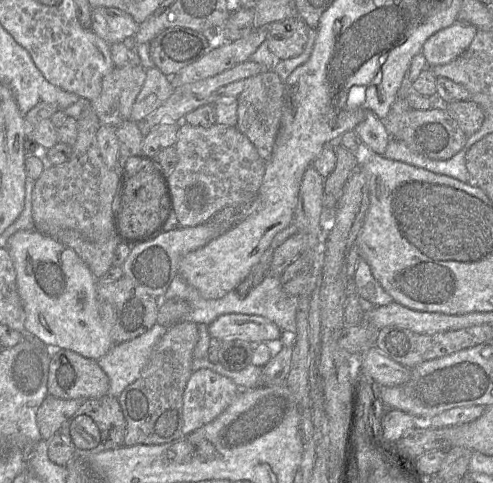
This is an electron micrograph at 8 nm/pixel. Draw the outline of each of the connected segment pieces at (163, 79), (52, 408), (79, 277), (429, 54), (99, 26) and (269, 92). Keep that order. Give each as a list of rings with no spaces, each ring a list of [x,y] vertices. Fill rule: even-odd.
[[[157,67],[146,69],[146,79],[133,104],[129,120],[142,121],[160,107],[173,91],[170,78]]]
[[[47,395],[37,411],[37,425],[42,440],[49,441],[53,435],[88,399],[61,399]]]
[[[36,229],[21,230],[13,234],[5,247],[16,271],[17,289],[26,314],[25,338],[36,338],[46,347],[74,351],[81,356],[98,361],[114,345],[111,332],[116,320],[114,307],[98,298],[97,279],[74,250],[55,238]]]
[[[454,23],[430,36],[422,48],[428,67],[448,64],[458,58],[469,48],[477,31],[474,26]]]
[[[97,7],[91,10],[91,29],[109,45],[133,39],[139,24],[117,8]]]
[[[272,70],[241,80],[245,80],[245,88],[237,97],[236,127],[251,141],[260,157],[268,162],[280,128],[285,101],[285,82]]]

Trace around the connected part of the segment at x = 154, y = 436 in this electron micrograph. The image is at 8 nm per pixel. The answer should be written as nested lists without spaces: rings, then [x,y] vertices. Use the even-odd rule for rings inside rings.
[[[180,321],[169,326],[153,347],[139,378],[117,398],[126,420],[124,446],[161,445],[183,436],[183,393],[193,373],[193,350],[197,340],[196,323]]]

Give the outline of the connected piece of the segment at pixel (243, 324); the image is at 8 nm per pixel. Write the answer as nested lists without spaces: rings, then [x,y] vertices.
[[[225,314],[208,325],[212,339],[242,339],[251,343],[278,345],[283,332],[271,320],[258,315]]]

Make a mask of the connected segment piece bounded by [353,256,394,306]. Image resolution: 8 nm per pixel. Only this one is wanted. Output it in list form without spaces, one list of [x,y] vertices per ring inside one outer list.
[[[361,256],[353,278],[353,289],[360,297],[372,302],[374,306],[384,306],[394,301],[374,278],[369,264]]]

